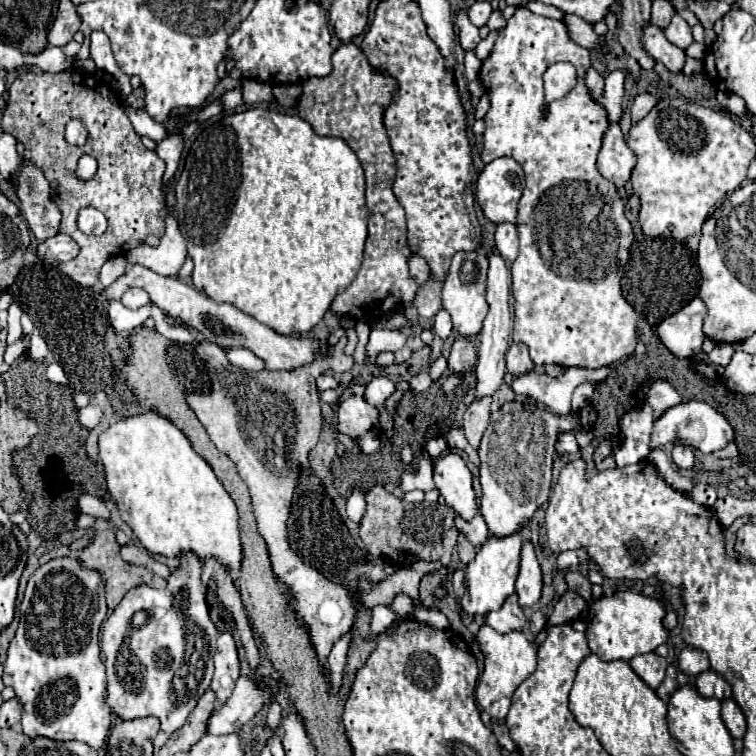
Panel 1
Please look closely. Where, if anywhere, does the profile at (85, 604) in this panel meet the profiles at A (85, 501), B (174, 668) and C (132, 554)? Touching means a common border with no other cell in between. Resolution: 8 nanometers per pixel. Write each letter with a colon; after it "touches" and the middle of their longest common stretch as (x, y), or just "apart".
A: apart
B: touches (104, 664)
C: apart

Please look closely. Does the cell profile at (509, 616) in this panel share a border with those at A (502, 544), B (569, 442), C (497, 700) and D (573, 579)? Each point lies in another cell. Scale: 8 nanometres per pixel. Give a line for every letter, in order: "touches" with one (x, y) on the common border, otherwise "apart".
A: touches (501, 605)
B: apart
C: touches (501, 632)
D: apart

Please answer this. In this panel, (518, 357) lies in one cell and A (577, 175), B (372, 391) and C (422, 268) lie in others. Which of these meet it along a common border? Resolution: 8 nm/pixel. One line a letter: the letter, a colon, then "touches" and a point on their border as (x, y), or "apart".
A: touches (528, 351)
B: apart
C: apart

